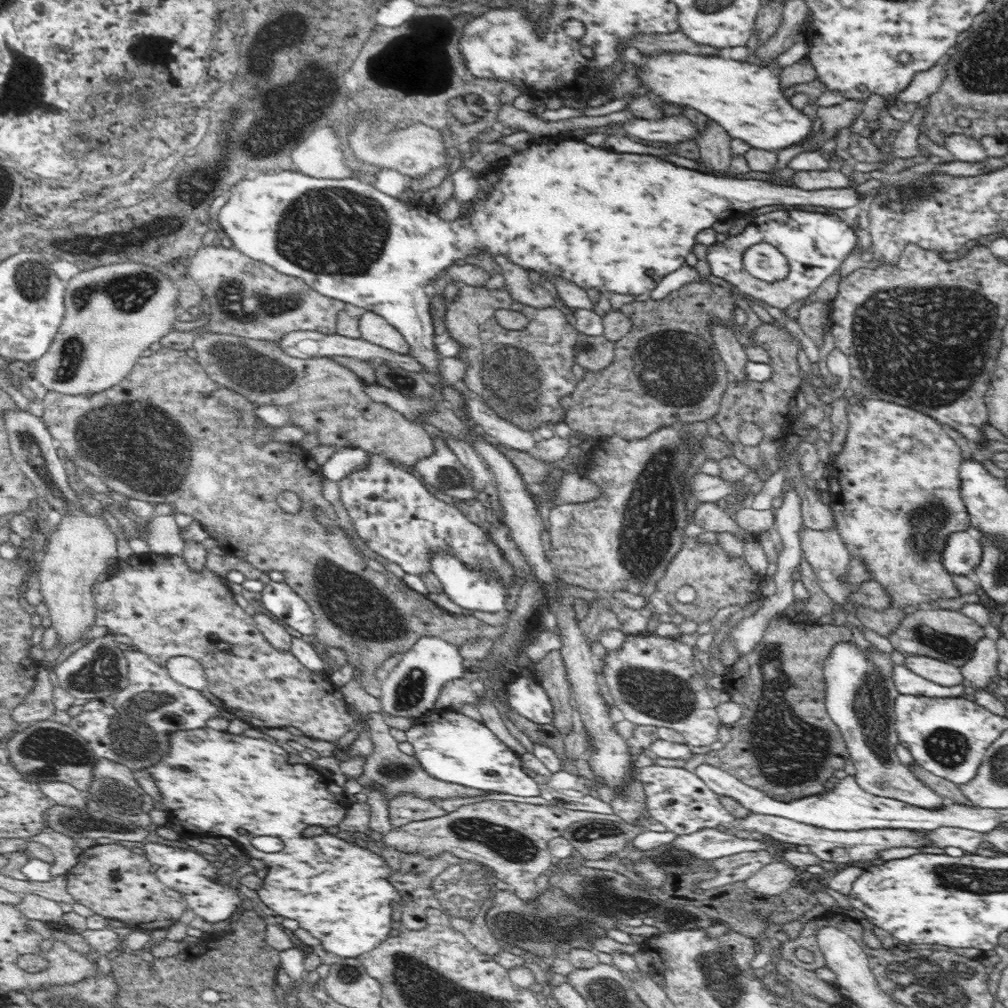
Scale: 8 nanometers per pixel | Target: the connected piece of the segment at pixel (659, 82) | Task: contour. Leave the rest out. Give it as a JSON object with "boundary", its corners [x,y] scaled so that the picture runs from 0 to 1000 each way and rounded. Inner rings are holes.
{"boundary":[[[793,34],[783,50],[775,54],[771,69],[731,62],[721,56],[659,52],[641,58],[641,63],[635,63],[632,75],[645,92],[661,101],[696,111],[718,127],[726,138],[735,137],[744,146],[770,151],[770,148],[794,141],[806,129],[805,117],[784,103],[783,95],[776,93],[772,78],[779,66],[801,58],[802,52],[805,52],[805,43],[797,34]]]}

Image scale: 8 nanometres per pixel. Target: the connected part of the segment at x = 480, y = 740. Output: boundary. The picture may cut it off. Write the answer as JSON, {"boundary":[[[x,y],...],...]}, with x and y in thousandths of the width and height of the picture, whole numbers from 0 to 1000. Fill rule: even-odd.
{"boundary":[[[438,703],[425,706],[421,716],[413,716],[402,725],[411,741],[417,760],[429,771],[444,777],[458,778],[477,785],[500,786],[510,790],[534,790],[535,779],[518,765],[516,749],[496,735],[480,717],[454,705]]]}

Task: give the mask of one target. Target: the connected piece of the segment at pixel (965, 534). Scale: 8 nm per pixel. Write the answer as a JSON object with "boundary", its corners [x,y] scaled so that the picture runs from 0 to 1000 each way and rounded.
{"boundary":[[[963,522],[961,526],[946,528],[940,534],[939,542],[933,552],[940,568],[962,572],[970,579],[966,563],[971,561],[975,550],[973,530]]]}

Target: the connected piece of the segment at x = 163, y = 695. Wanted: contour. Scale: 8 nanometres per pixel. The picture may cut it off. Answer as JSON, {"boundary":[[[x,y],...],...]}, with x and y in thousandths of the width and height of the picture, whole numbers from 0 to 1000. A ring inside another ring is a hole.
{"boundary":[[[127,643],[123,646],[127,656],[127,682],[99,693],[87,693],[82,697],[81,706],[70,712],[68,719],[86,737],[95,753],[105,752],[122,758],[132,764],[146,766],[146,762],[160,755],[168,743],[168,728],[202,721],[203,715],[214,710],[223,710],[228,715],[233,711],[216,703],[192,683],[181,682],[168,671],[167,662],[155,659],[146,649]]]}

